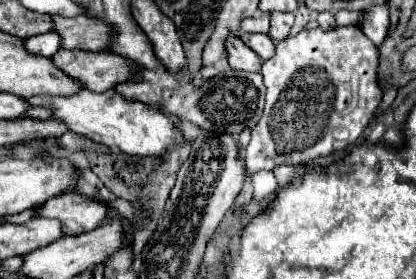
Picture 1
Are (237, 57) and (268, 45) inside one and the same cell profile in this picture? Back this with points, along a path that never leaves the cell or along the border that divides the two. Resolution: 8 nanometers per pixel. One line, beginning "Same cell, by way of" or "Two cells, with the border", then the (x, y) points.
Two cells, with the border (241, 37), (241, 39), (244, 41), (244, 44), (246, 44), (248, 48), (251, 48), (254, 52), (256, 52), (256, 54), (260, 56), (262, 60)

